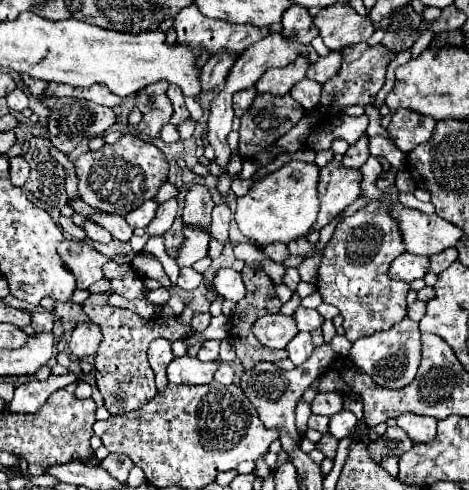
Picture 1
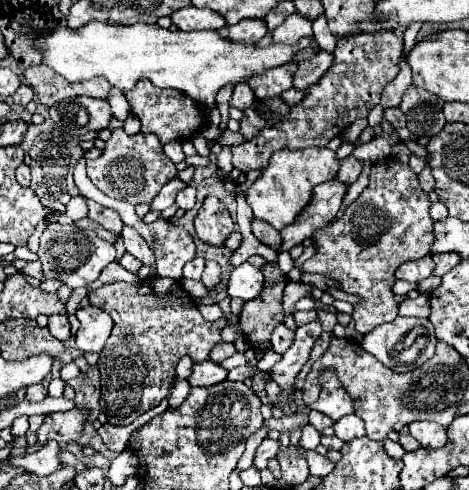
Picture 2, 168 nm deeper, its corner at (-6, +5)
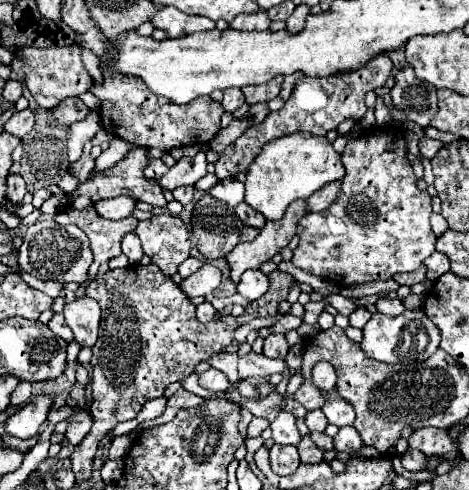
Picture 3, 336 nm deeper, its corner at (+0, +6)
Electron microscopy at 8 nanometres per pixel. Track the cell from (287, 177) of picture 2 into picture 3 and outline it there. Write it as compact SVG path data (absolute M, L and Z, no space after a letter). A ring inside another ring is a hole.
M295 132L279 140L271 140L247 168L245 180L245 202L261 212L267 220L281 220L287 206L295 200L309 198L329 182L341 180L345 168L341 164L341 154L335 152L325 136L313 136L309 132Z

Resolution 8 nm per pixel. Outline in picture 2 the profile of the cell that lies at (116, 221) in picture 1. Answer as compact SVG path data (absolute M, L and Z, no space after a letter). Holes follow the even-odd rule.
M125 225L121 237L123 237L123 241L125 241L125 249L127 249L131 255L135 255L139 261L143 261L143 265L149 265L149 267L155 266L153 253L149 251L149 247L145 245L143 237L141 237L137 231L133 231L129 225Z

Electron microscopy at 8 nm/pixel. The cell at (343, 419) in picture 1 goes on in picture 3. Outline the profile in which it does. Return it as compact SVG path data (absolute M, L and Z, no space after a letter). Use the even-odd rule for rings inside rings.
M345 426L345 428L339 428L337 436L335 436L335 450L337 452L347 452L347 454L353 454L357 452L357 448L365 446L361 436L357 434L357 430L353 426Z

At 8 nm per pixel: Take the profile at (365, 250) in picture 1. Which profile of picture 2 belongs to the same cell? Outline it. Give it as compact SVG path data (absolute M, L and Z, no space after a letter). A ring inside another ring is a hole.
M379 161L371 167L369 187L363 189L363 193L347 207L343 217L313 235L317 253L303 263L303 271L333 279L345 293L357 295L361 299L353 311L353 323L359 333L369 333L369 329L375 329L381 323L389 323L399 315L399 303L395 301L395 295L391 291L391 287L395 285L395 269L403 261L429 255L433 227L429 205L431 203L427 193L419 187L417 175L407 165L401 165L397 161Z

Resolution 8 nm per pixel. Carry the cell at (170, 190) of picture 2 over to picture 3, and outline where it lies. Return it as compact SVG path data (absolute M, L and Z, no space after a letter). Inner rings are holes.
M197 152L193 158L181 158L169 172L161 178L161 188L175 190L183 184L195 184L199 178L207 174L205 152Z

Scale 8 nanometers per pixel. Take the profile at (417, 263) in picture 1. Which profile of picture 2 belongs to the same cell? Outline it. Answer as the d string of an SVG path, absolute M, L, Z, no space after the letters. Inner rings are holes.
M427 255L427 257L421 257L419 261L407 261L407 263L399 265L395 277L419 283L419 281L427 279L433 273L433 269L435 269L435 263L433 263L431 255Z

